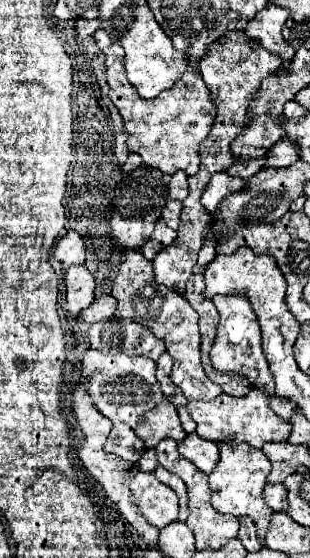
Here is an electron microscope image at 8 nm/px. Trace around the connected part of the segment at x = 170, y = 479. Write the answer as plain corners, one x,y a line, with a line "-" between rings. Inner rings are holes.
157,467
157,471
155,471
155,477
161,481
161,483
165,483
165,485
169,485
175,493
177,493
177,497
179,497
179,521
187,521
187,515
189,515
189,509
187,509
187,487
185,487
185,483
175,475
175,473
171,473
171,471
167,471
165,467

